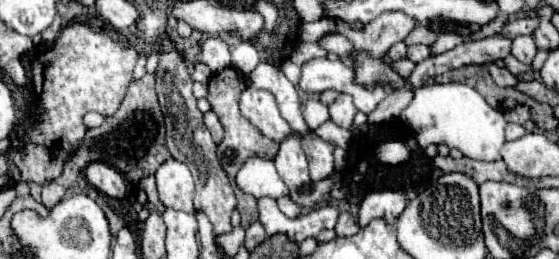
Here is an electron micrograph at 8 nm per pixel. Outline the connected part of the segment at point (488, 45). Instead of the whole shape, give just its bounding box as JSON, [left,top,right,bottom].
[410,33,512,85]

